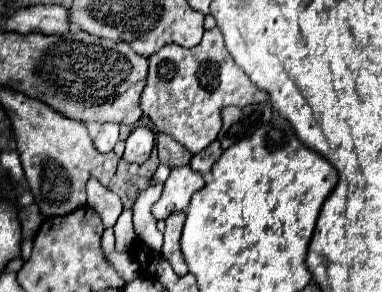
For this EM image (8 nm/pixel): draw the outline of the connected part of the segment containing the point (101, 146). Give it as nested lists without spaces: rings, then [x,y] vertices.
[[[102,124],[102,130],[98,132],[98,136],[94,138],[94,146],[100,152],[112,152],[114,146],[118,142],[118,126],[116,124]]]

